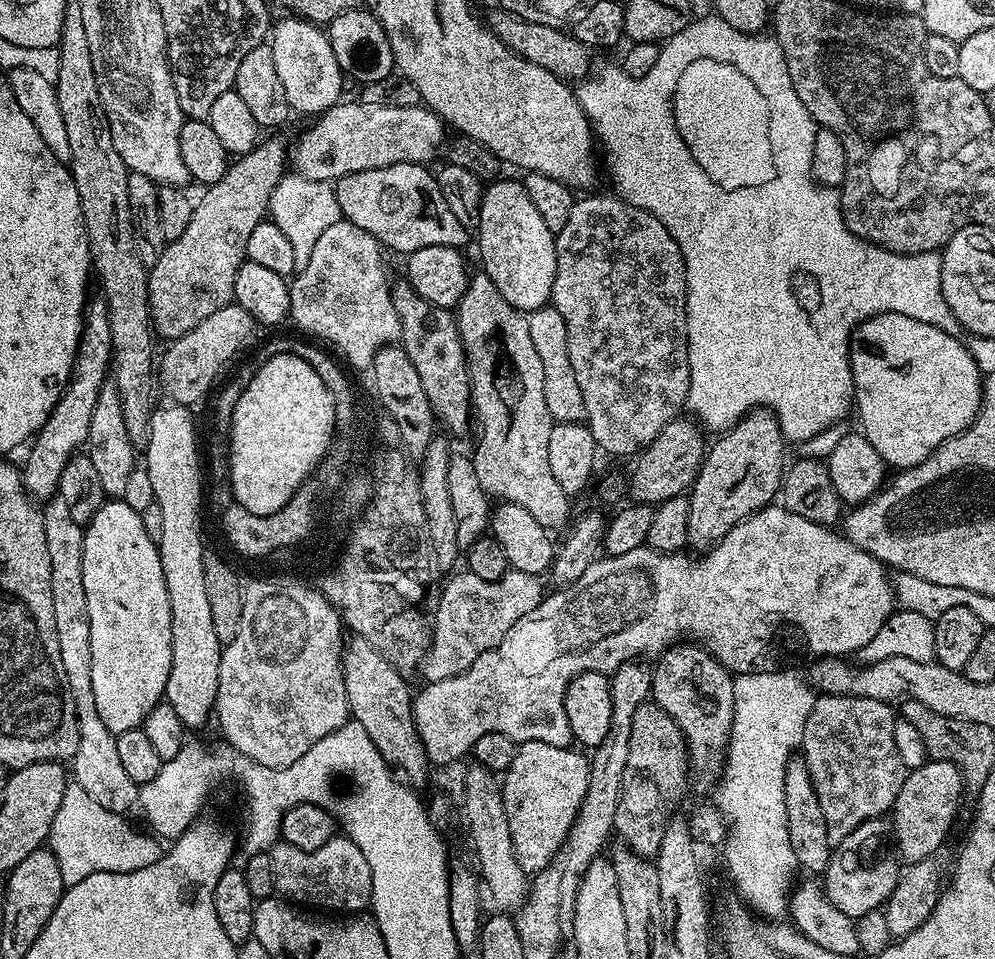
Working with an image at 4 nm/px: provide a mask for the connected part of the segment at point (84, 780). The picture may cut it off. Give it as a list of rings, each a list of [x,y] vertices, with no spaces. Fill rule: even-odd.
[[[59,494],[43,505],[46,526],[46,551],[50,554],[50,590],[54,598],[54,626],[58,630],[58,654],[62,654],[62,670],[66,670],[66,682],[70,686],[72,701],[76,707],[78,722],[78,750],[70,761],[70,772],[74,783],[82,786],[94,801],[112,812],[128,814],[137,807],[140,790],[134,778],[126,775],[126,769],[118,759],[116,735],[106,730],[102,718],[98,718],[98,706],[94,706],[94,686],[90,678],[90,614],[86,610],[86,590],[82,590],[82,550],[84,549],[84,528],[70,515],[66,502]]]

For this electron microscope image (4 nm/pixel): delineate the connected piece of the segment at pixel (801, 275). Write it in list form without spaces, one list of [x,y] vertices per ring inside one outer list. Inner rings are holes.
[[[708,14],[705,20],[693,19],[681,32],[663,41],[658,62],[654,62],[654,67],[643,78],[630,78],[630,74],[626,74],[620,66],[604,68],[598,72],[579,81],[575,89],[576,97],[592,124],[593,133],[602,149],[603,167],[604,164],[608,167],[608,176],[616,183],[615,191],[620,199],[654,214],[654,218],[658,218],[658,222],[666,226],[666,230],[680,247],[688,283],[686,310],[690,382],[686,408],[693,412],[689,413],[709,433],[727,432],[754,408],[771,410],[780,424],[785,441],[788,442],[814,438],[814,434],[822,434],[822,430],[837,427],[841,423],[840,419],[854,408],[856,391],[850,351],[852,334],[863,320],[868,320],[871,316],[887,312],[906,314],[918,318],[918,322],[938,326],[938,330],[943,332],[956,334],[961,331],[960,324],[954,318],[950,306],[946,306],[946,298],[942,294],[941,253],[920,252],[916,256],[908,256],[905,252],[891,252],[880,244],[871,244],[869,240],[860,239],[846,226],[844,212],[840,208],[839,191],[835,187],[825,187],[817,183],[812,175],[812,159],[818,125],[806,110],[806,106],[802,106],[802,98],[798,98],[790,82],[780,43],[771,35],[742,34],[734,30],[734,26],[730,26],[730,22],[726,22],[721,16]]]

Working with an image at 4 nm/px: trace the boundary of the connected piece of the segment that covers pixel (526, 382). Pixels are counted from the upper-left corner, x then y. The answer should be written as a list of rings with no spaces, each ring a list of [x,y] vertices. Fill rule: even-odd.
[[[482,270],[469,275],[468,289],[454,315],[468,355],[474,424],[480,427],[480,445],[470,452],[470,459],[482,490],[497,501],[522,506],[544,528],[562,527],[568,520],[570,496],[550,474],[550,430],[554,421],[546,410],[542,358],[534,350],[527,315],[510,306]]]

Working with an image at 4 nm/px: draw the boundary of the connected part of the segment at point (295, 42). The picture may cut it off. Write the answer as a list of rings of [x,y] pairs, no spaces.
[[[284,18],[288,20],[275,21],[270,32],[270,43],[274,54],[274,66],[278,69],[278,78],[282,81],[282,87],[286,90],[286,102],[293,113],[312,112],[319,114],[328,108],[333,108],[341,103],[344,92],[346,77],[342,69],[338,66],[338,58],[334,58],[334,50],[328,41],[327,31],[323,27],[317,26],[310,20],[299,18]]]

